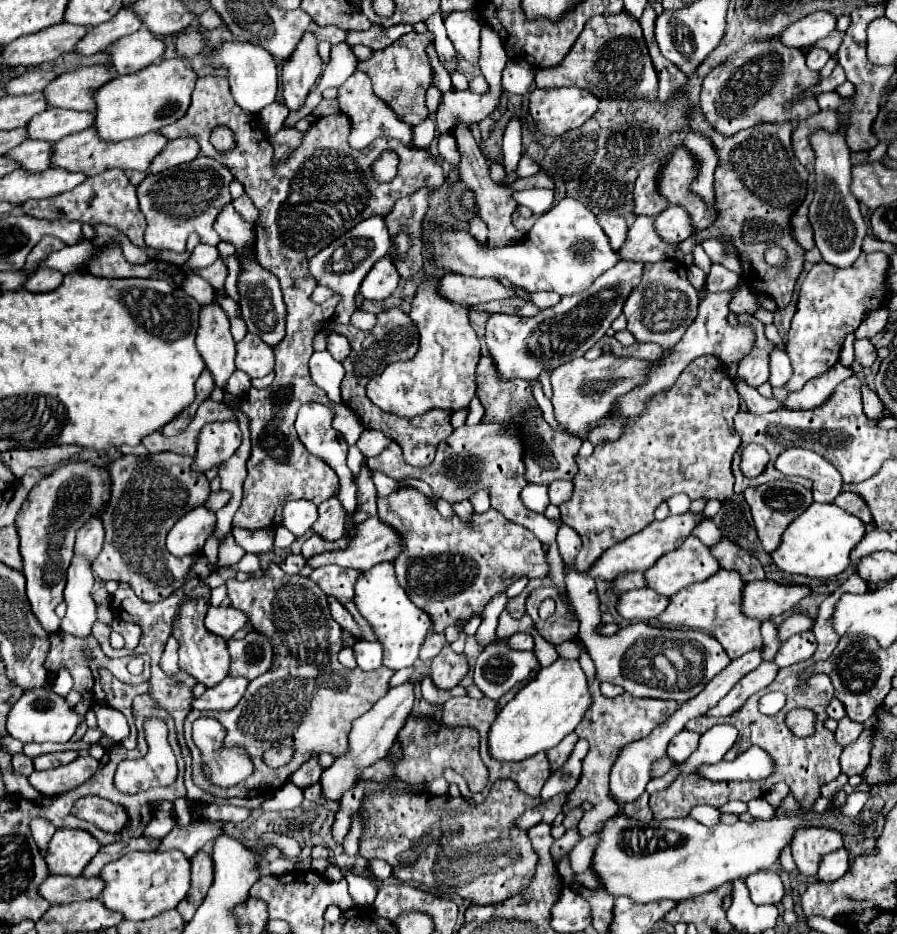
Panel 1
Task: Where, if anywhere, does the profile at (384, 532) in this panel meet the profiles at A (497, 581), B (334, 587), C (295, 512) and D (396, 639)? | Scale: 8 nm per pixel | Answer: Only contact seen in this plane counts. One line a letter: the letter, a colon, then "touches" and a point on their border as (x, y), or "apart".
A: touches (396, 532)
B: touches (338, 565)
C: apart
D: touches (377, 564)

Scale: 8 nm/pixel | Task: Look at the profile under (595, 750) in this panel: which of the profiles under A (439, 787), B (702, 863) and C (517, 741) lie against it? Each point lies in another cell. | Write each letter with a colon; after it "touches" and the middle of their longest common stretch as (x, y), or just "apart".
A: apart
B: touches (600, 836)
C: touches (589, 706)

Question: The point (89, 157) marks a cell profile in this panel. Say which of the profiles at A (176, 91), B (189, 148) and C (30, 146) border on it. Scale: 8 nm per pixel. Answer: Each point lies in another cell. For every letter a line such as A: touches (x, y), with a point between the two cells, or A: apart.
A: touches (122, 139)
B: touches (158, 153)
C: touches (51, 154)

